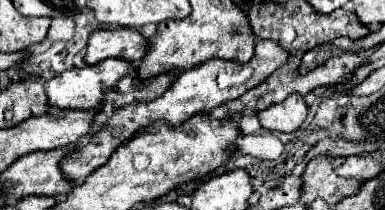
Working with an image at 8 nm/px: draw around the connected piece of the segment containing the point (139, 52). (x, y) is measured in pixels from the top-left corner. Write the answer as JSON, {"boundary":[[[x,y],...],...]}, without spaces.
{"boundary":[[[135,28],[97,30],[89,36],[85,62],[97,64],[105,58],[125,58],[129,62],[141,62],[147,54],[149,40]]]}

